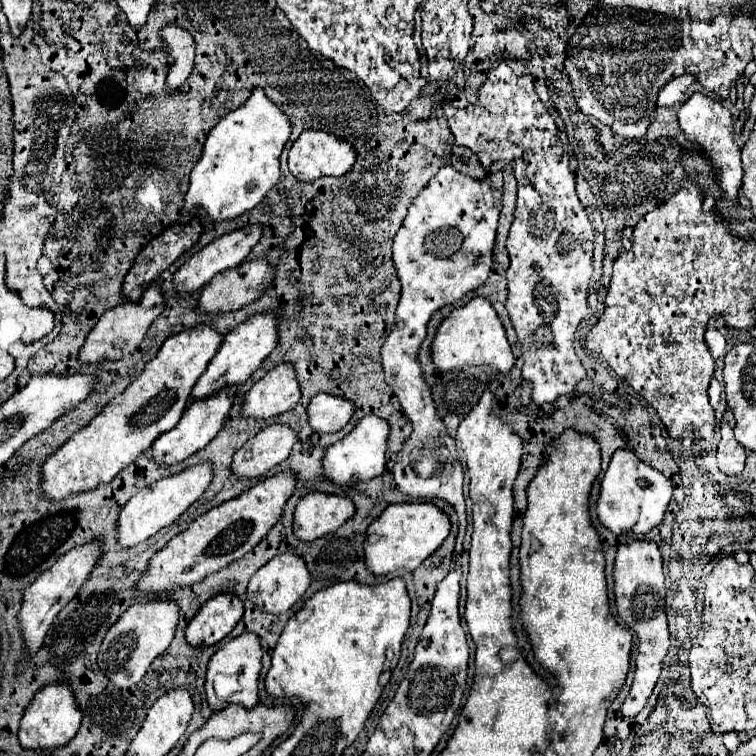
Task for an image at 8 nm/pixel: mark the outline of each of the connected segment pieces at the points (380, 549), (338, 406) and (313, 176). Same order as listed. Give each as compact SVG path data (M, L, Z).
M433 503L389 505L371 525L365 539L365 565L373 575L387 575L395 569L415 571L449 535L449 517Z
M321 393L309 403L307 419L315 433L335 433L347 425L353 411L351 401Z
M323 131L301 133L289 149L289 171L297 181L305 183L313 183L321 177L341 177L353 161L353 147Z

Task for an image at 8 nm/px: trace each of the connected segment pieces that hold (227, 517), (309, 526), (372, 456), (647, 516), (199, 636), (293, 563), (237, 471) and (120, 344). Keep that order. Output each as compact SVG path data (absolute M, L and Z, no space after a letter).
M285 471L253 485L249 491L221 503L219 507L213 507L205 515L199 515L183 533L169 539L167 545L161 551L157 551L157 555L153 555L141 579L137 579L137 587L141 591L187 587L197 581L203 581L207 575L241 559L277 523L285 507L285 501L291 497L293 489L295 489L295 477L291 471Z
M309 493L301 497L293 515L293 533L301 541L313 541L333 533L355 513L353 503L341 495Z
M365 415L365 419L361 419L347 437L343 437L341 441L327 447L325 457L323 457L325 479L329 479L337 487L343 487L343 485L379 477L385 471L387 435L389 435L389 425L383 419L379 419L375 415Z
M619 449L611 457L609 467L601 481L597 517L601 525L615 535L623 535L623 533L643 535L661 523L669 505L669 499L671 499L671 481L665 475L661 475L657 469L637 459L635 453L627 449Z
M221 593L209 599L185 627L191 647L207 647L219 643L243 617L243 603L233 593Z
M281 553L281 555L275 555L269 563L265 563L251 577L249 587L247 587L247 599L253 605L257 605L259 609L263 609L265 613L279 615L279 613L285 613L287 609L291 609L303 597L309 583L311 583L311 575L307 571L305 561L295 553Z
M269 425L253 439L249 439L233 455L231 471L239 481L251 481L263 477L269 469L285 461L291 447L297 443L297 435L285 425Z
M155 285L147 287L147 291L141 295L141 299L137 303L123 303L117 305L113 309L109 309L107 313L101 315L101 319L97 321L97 325L89 331L81 351L79 351L79 363L101 363L105 359L109 361L117 361L123 357L129 357L143 341L149 325L155 321L155 317L163 311L163 295L159 293L159 289Z

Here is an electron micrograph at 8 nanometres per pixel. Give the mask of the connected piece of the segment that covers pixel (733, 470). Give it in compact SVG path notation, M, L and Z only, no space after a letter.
M729 407L723 413L719 431L721 431L721 441L717 447L719 469L725 475L739 475L745 467L745 449L737 443L733 435L733 411L729 411Z

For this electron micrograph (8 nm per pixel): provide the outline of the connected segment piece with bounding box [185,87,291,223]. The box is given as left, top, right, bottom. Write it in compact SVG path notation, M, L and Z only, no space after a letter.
M255 87L249 101L225 115L207 135L203 153L189 177L185 211L201 207L211 221L227 221L257 207L267 191L279 181L279 155L291 135L289 119L273 105L261 87Z

